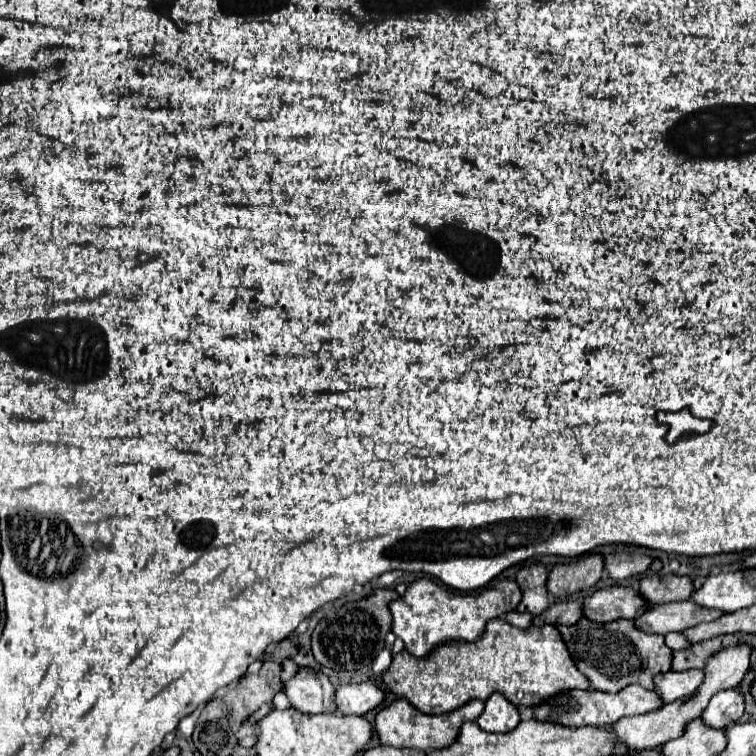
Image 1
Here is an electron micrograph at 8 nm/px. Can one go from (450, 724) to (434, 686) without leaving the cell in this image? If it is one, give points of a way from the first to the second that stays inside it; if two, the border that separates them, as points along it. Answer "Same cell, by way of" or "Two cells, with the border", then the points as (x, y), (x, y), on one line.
Two cells, with the border (398, 698), (405, 698), (412, 706), (418, 708), (420, 712), (431, 715), (451, 712), (473, 699), (484, 701)

